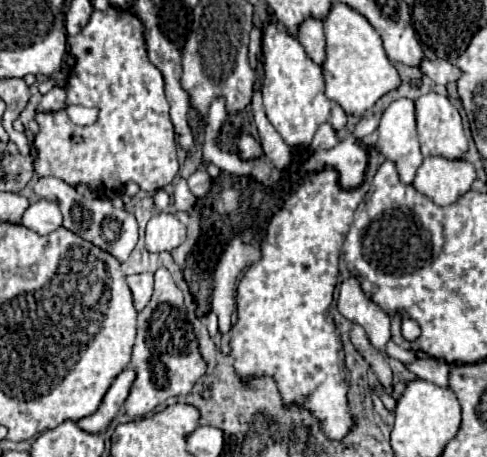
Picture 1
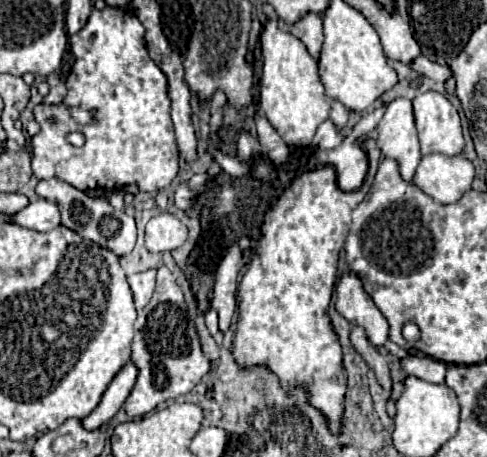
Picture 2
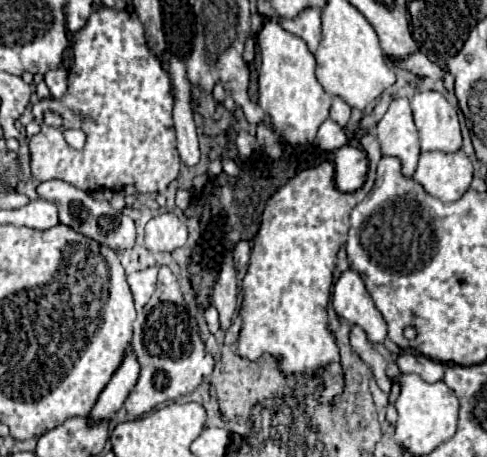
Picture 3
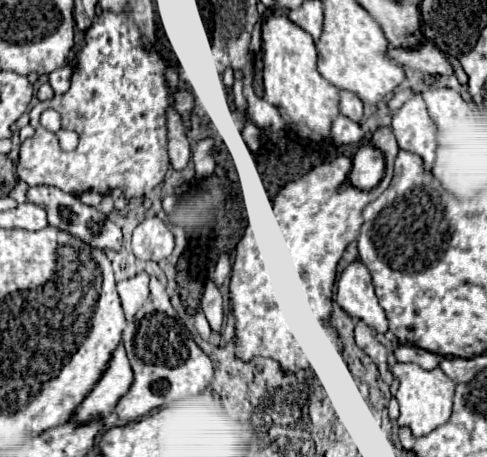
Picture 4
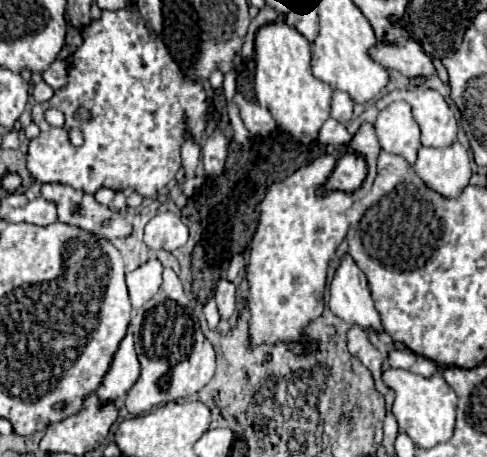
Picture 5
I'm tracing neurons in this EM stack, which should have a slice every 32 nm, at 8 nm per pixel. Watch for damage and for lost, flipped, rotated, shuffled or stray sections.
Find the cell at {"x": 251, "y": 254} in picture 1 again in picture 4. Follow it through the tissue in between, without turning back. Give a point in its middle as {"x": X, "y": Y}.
{"x": 212, "y": 305}

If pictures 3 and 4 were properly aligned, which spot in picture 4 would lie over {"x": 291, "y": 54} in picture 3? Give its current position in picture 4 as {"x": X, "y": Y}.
{"x": 295, "y": 48}

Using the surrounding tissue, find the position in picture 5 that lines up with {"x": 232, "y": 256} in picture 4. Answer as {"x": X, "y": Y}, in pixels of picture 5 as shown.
{"x": 248, "y": 249}

